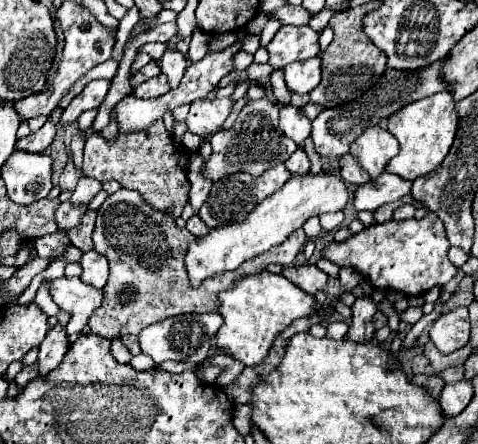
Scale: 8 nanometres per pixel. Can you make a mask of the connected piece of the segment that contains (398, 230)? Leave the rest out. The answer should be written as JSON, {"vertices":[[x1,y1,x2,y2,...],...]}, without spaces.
{"vertices":[[428,212,420,220,390,220,372,224,344,242,332,242,322,250,322,256,340,268,354,268,368,284,380,290,396,290,406,296,420,296,434,286,450,282,458,268,448,260,450,242,444,224,438,216]]}

